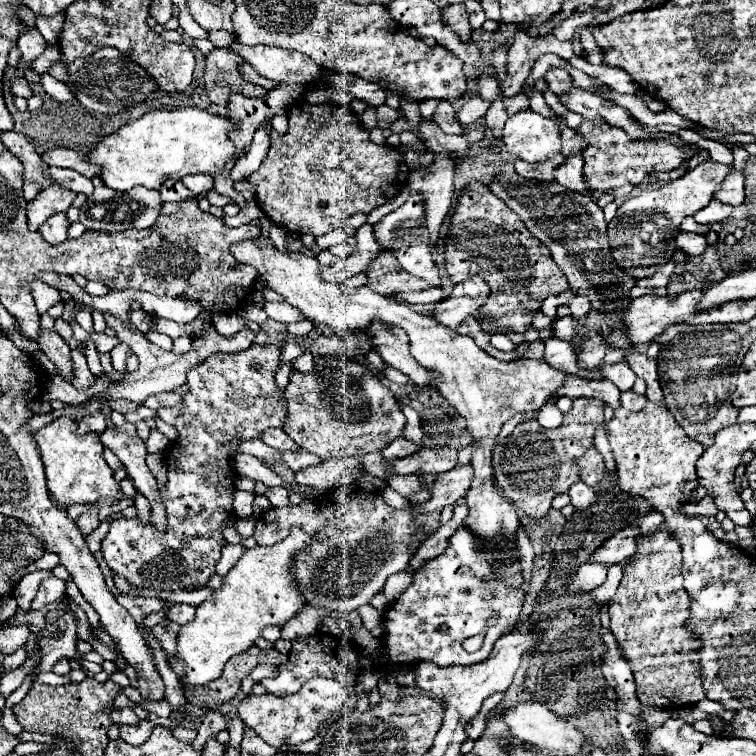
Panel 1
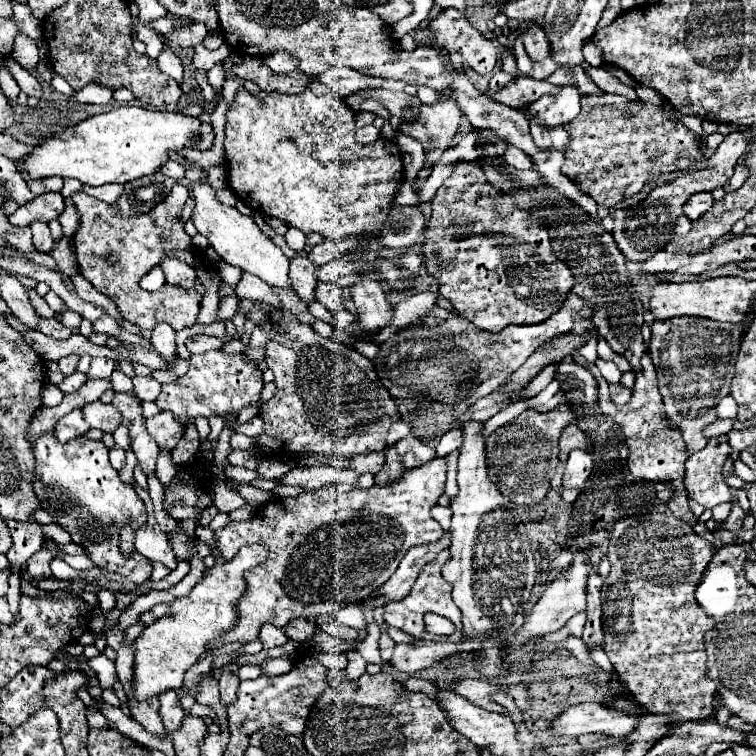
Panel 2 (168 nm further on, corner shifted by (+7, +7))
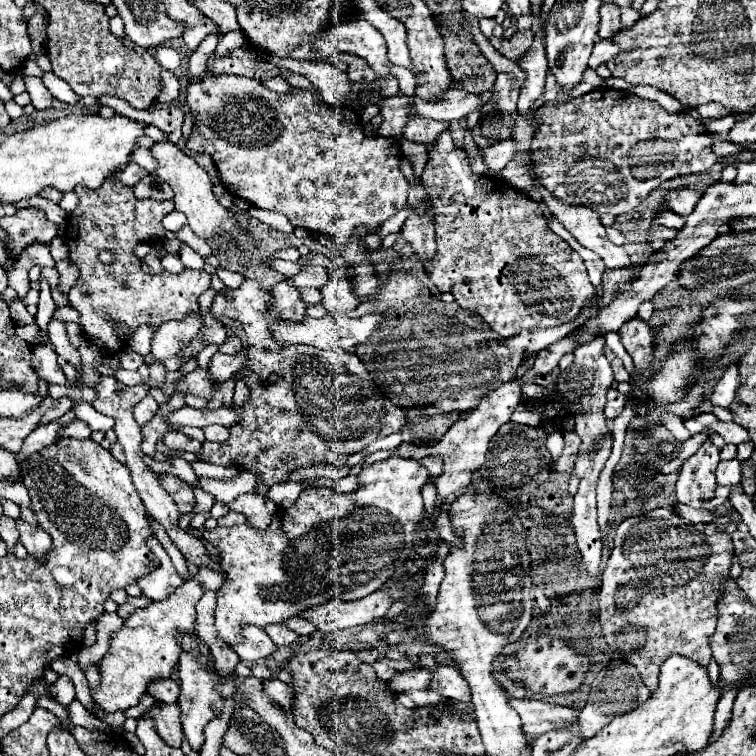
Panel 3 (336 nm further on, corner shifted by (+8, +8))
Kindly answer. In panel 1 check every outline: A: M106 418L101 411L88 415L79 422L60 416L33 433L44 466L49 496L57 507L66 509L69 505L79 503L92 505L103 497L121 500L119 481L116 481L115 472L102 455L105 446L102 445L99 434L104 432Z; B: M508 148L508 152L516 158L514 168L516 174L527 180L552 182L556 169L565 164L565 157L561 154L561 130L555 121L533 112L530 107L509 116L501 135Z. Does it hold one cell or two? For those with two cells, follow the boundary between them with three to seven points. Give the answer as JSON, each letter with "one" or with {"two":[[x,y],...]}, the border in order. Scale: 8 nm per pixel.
{"A":{"two":[[77,422],[76,429],[80,433],[94,431],[98,435]]},"B":{"two":[[560,153],[552,154],[545,160],[538,162],[516,159]]}}

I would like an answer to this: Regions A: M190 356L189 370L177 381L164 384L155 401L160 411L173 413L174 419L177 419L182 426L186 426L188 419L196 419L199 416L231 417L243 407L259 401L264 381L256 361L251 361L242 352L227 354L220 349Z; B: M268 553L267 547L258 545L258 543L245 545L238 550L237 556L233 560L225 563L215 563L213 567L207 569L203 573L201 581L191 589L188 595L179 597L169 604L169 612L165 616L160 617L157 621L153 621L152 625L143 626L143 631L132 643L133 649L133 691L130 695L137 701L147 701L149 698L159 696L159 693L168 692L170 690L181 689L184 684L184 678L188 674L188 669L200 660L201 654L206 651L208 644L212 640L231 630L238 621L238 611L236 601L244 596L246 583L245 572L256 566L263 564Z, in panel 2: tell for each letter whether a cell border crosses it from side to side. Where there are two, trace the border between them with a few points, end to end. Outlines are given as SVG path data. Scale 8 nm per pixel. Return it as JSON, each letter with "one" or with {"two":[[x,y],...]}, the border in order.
{"A":"one","B":"one"}

